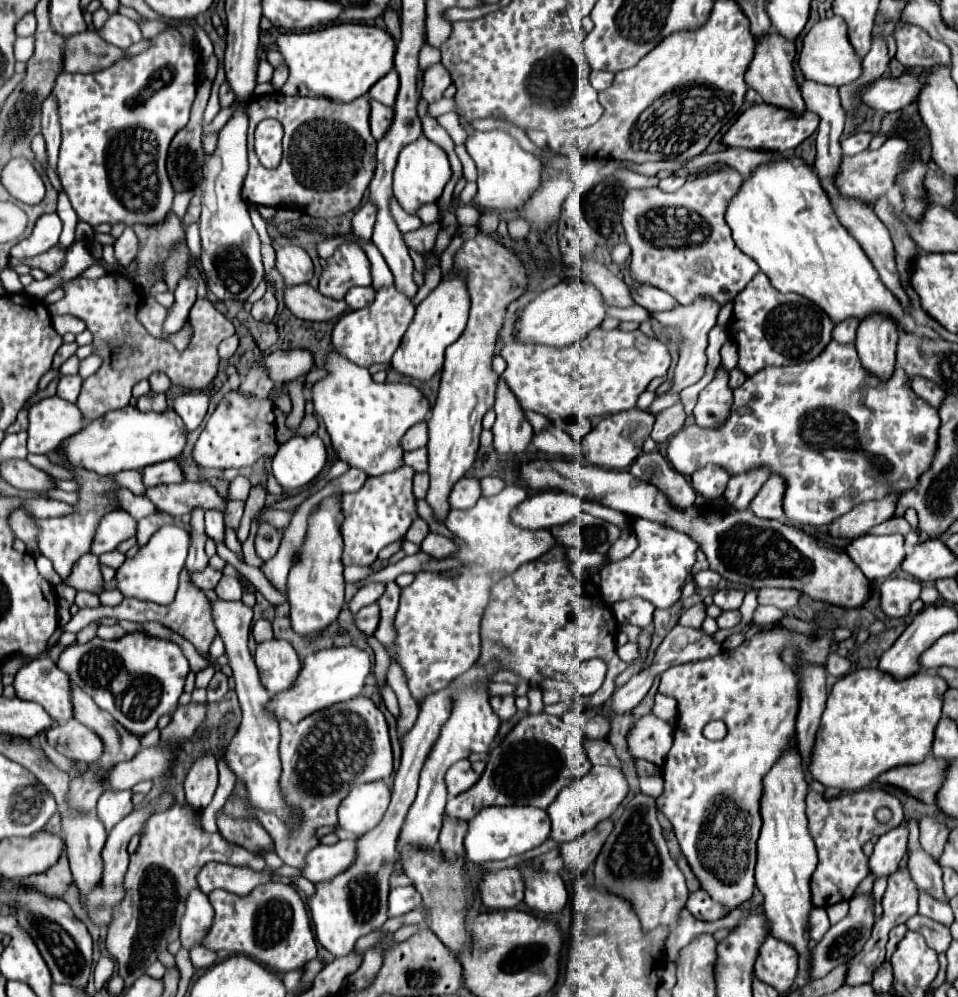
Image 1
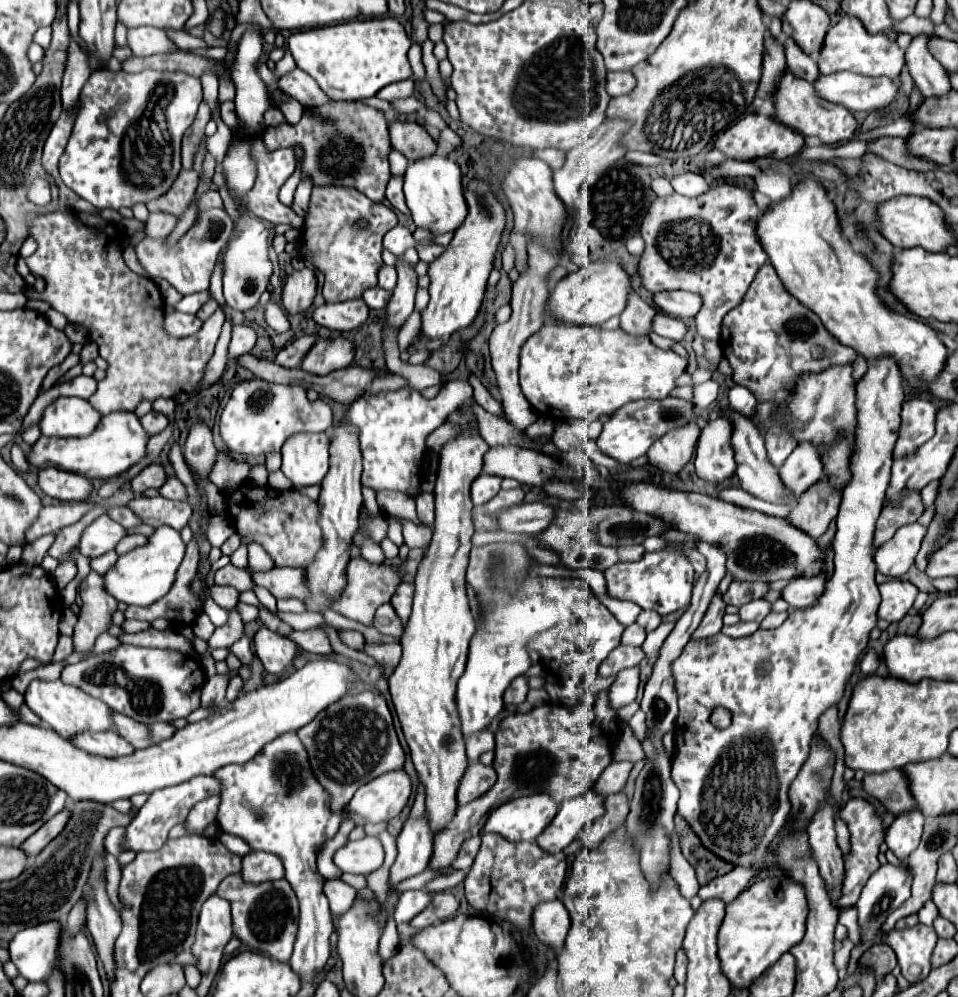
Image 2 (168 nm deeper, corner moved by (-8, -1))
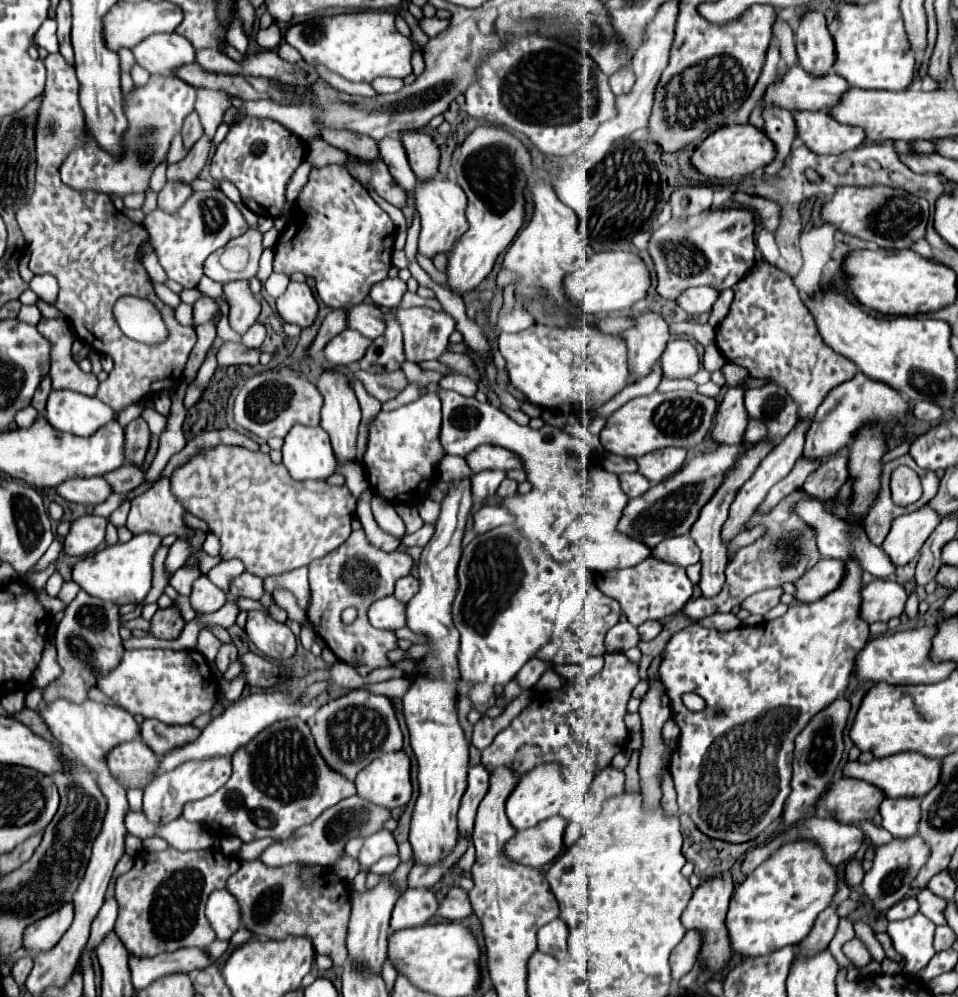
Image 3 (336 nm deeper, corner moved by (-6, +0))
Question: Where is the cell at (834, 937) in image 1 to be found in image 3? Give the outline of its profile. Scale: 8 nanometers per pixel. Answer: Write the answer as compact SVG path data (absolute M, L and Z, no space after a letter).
M915 835L913 839L907 839L907 841L893 839L891 843L877 847L873 867L865 873L865 879L861 883L863 895L871 903L871 907L875 911L887 911L893 905L897 905L901 899L905 899L911 891L911 881L917 877L917 873L925 865L927 857L929 857L929 847L925 847L925 843L921 843L919 835Z

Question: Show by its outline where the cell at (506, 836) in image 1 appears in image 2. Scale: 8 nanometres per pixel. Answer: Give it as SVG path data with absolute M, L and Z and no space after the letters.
M523 796L491 812L485 832L499 832L503 838L535 842L543 828L557 814L557 802L551 796Z

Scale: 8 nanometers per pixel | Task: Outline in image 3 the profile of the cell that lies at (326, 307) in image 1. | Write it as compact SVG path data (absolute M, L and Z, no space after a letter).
M359 303L347 307L347 327L359 331L361 335L375 339L385 331L385 315L373 303Z

